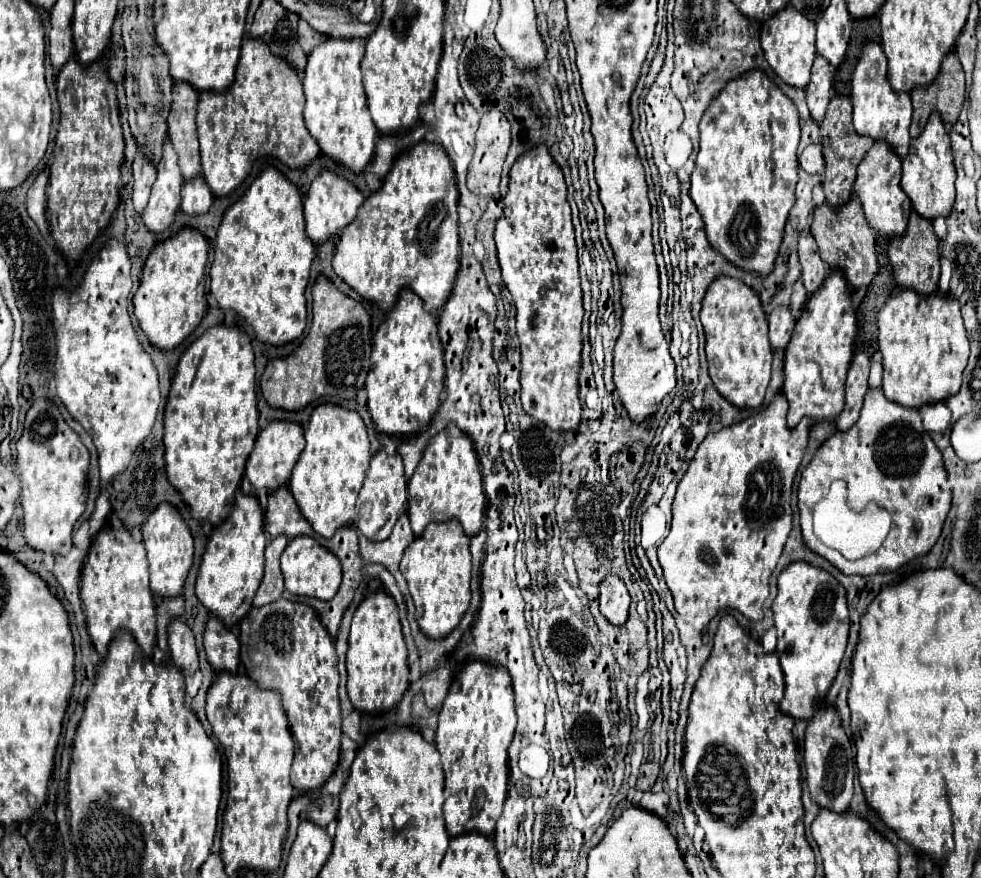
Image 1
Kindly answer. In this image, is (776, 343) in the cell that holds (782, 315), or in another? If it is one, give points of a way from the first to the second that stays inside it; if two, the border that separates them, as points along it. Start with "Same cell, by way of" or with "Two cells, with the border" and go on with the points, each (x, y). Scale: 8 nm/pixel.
Same cell, by way of (781, 336)

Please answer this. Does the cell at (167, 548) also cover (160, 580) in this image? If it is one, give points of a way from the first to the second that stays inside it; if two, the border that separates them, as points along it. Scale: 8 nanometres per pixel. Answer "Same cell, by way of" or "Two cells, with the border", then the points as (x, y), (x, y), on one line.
Same cell, by way of (154, 568)

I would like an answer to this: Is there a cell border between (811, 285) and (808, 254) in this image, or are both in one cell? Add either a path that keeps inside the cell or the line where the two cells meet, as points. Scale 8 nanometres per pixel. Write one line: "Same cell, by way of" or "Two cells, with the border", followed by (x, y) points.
Same cell, by way of (809, 285)

